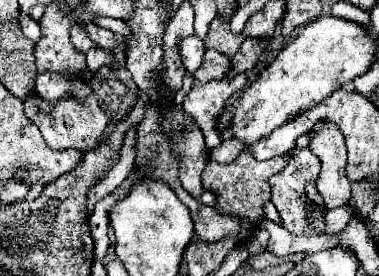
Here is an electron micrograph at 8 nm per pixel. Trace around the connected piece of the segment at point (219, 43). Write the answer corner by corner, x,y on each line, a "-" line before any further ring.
215,17
209,25
209,33
205,37
205,49
215,49
227,57
233,57
243,43
243,35
233,35
229,31
229,21

